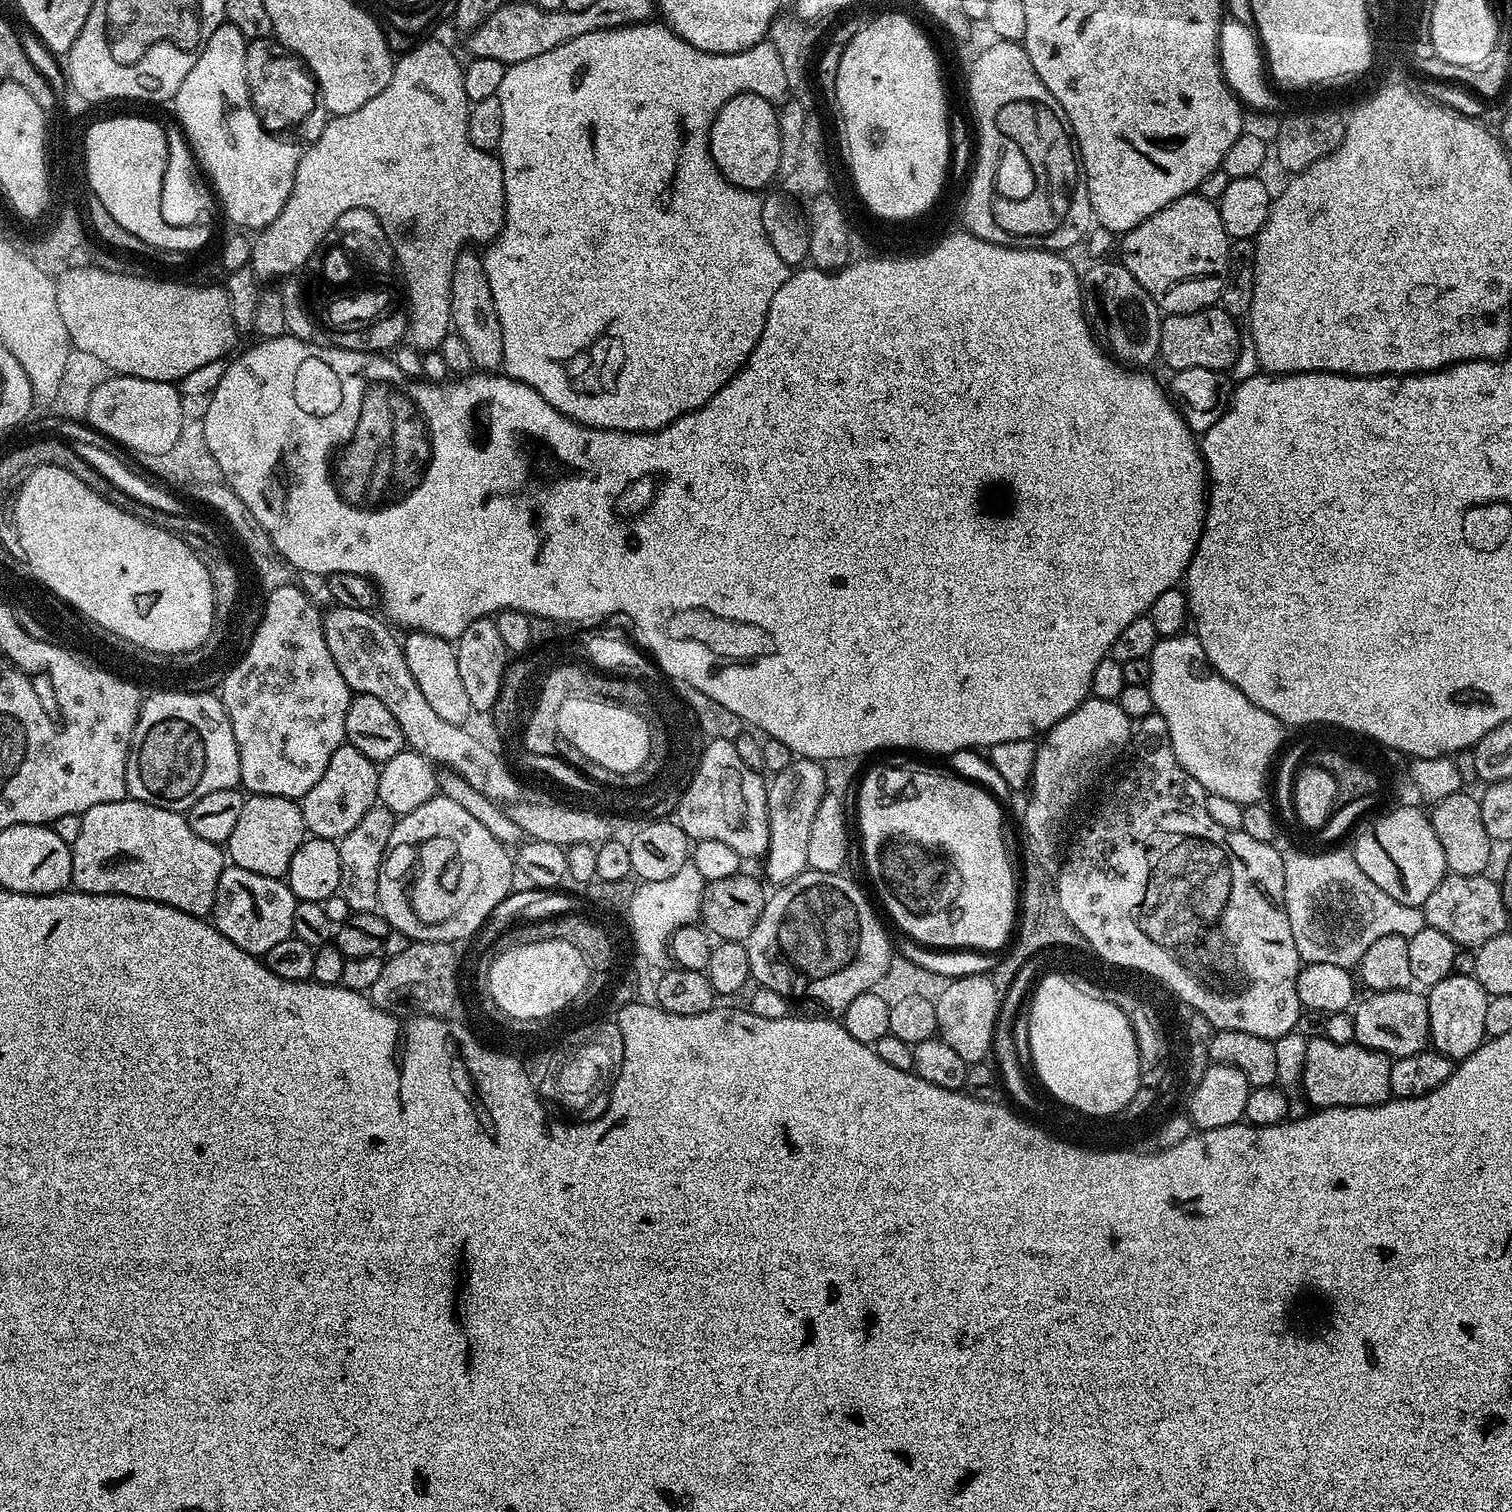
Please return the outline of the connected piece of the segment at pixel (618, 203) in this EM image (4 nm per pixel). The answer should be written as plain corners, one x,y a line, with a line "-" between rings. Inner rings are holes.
660,22
627,24
624,28
607,28
590,34
582,34
582,38
562,42
562,46
554,46
554,50
546,50
546,54
538,54
538,58
526,58
526,62
518,62
505,67
502,86
495,94
502,102
502,142
498,149
498,159
504,171
504,228
496,235
495,240
487,245
483,253
484,269
486,278
490,278
490,294
494,294
494,307
498,310
498,322
502,322
503,367
507,375
513,380
538,390
538,394
542,394
542,398
546,398
546,402
550,402
550,406
554,406
554,410
558,410
566,418
584,424
587,428
618,430
619,432
659,432
667,424
672,424
678,418
682,418
687,412
698,410
703,404
710,402
710,398
714,398
714,394
718,394
718,390
726,386
729,378
744,366
749,354
754,350
762,334
762,326
766,326
766,314
770,310
770,302
774,294
778,294
782,282
788,280
790,267
778,258
777,251
766,236
765,227
762,226
761,197
753,189
739,188
728,181
718,170
708,149
710,130
718,110
722,110
722,106
730,102
730,98
747,92
758,94
773,102
783,101
789,95
785,69
772,43
755,44
750,46
750,50
742,50
734,54
710,54
706,50
698,50
690,46
690,42
686,42
681,36
674,34
671,28

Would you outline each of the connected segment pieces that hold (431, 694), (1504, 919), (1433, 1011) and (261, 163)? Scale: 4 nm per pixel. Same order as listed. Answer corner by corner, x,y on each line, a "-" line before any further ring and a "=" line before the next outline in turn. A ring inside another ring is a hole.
409,631
402,640
406,663
427,699
427,704
445,722
467,725
468,719
474,716
470,706
470,697
462,686
462,677
458,674
458,658
451,639
435,636
429,632
-
405,636
408,636
405,638
=
1445,875
1444,881
1437,886
1434,894
1426,898
1422,906
1424,923
1434,930
1442,930
1457,946
1475,949
1482,942
1502,934
1509,927
1508,908
1504,905
1501,885
1491,880
1491,875
1454,876
=
1450,975
1442,982
1427,989
1428,1013
1430,1014
1430,1044
1435,1051
1441,1052
1453,1062
1465,1060
1486,1037
1486,1006
1488,991
1478,983
1475,976
=
227,22
218,26
214,34
210,34
210,42
198,54
198,62
194,62
194,70
182,78
182,86
178,86
174,97
176,116
179,127
187,137
196,161
203,175
210,181
210,187
218,201
219,207
237,224
237,229
259,230
274,222
286,206
286,198
290,198
290,190
294,186
294,174
298,170
301,149
292,144
279,144
277,137
262,126
256,109
252,106
252,95
248,89
248,46
242,30

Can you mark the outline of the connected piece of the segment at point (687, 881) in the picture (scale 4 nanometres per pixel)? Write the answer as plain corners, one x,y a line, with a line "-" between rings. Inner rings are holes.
689,862
682,866
682,870
678,870
678,874
662,878
662,882
645,880
639,885
630,901
633,927
636,928
636,936
644,956
655,960
658,966
669,963
668,942
672,939
674,930
699,921
705,883
702,874
698,874
698,866

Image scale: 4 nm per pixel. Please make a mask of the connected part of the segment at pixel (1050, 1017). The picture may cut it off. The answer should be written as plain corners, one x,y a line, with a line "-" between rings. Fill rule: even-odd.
1064,978
1049,979
1044,987
1040,988
1038,994
1032,992
1030,1000
1032,1001
1032,1013
1028,1016
1028,1048
1032,1051
1032,1064
1036,1068
1040,1068
1038,1074
1047,1093
1057,1093
1060,1096
1065,1096
1072,1104
1080,1104
1087,1112
1116,1112
1120,1113
1125,1106
1134,1098
1139,1090
1139,1064
1140,1051
1136,1045
1136,1031
1131,1026
1127,1015
1119,1009
1116,1002
1111,1000
1103,1000
1100,996
1095,996
1095,991
1079,991
1073,983
1064,980

